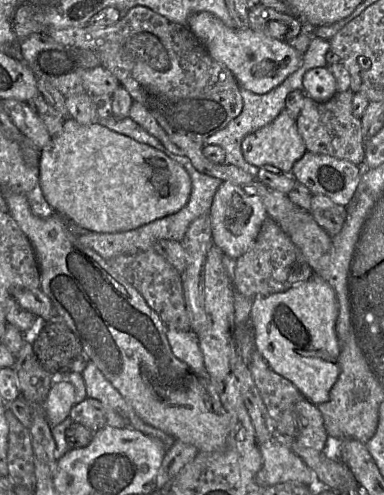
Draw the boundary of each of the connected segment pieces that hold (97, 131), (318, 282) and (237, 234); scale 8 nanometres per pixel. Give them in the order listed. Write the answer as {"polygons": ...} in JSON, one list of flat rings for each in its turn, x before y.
{"polygons":[[[72,117,65,119,61,133,53,137,47,147,41,151,40,185,47,202,59,215,91,232,108,234,131,231,157,219,174,214,187,204,191,193,191,179,187,171,164,153,146,144,138,143,127,136,111,131,99,124,80,124]],[[317,275,306,282,293,285,284,292,252,298,250,325,253,328,255,349,276,374,290,381,303,397,316,406,328,400,331,388,340,373,340,351,335,330,337,317,338,303,335,291,328,282]],[[223,181,217,189,208,214,211,219,213,244,231,260,237,260,250,249,268,216,258,196,250,195,228,181]]]}

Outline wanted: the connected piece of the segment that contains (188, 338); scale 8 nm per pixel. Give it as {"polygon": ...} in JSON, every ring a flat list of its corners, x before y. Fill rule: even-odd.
{"polygon":[[167,328,167,339,173,354,196,371,204,371,203,354,197,335,192,331]]}

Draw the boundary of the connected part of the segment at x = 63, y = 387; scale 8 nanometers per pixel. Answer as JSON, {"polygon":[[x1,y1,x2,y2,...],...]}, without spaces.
{"polygon":[[55,380,43,403,50,427,59,425,69,416,74,399,74,386,67,381]]}

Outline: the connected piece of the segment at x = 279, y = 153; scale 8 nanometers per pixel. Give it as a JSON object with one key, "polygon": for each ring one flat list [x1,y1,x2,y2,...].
{"polygon":[[284,109,271,123,248,134,242,141,242,152,245,160,258,167,276,173,290,175,294,163,307,151,299,133,295,119]]}

